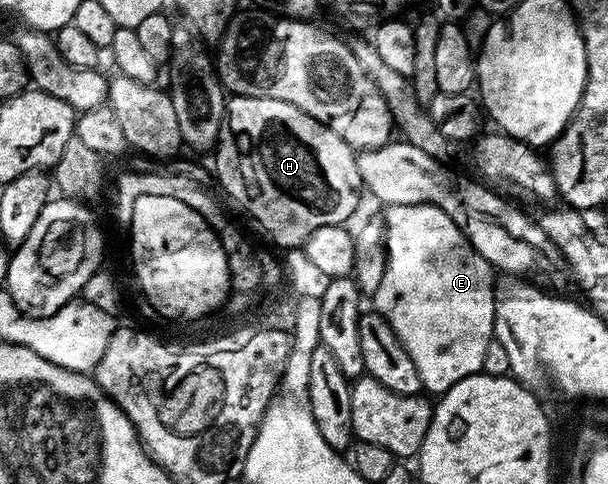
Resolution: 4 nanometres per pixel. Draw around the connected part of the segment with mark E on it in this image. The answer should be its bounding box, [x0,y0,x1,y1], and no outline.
[374,205,494,396]

